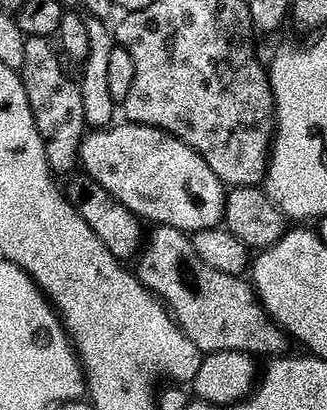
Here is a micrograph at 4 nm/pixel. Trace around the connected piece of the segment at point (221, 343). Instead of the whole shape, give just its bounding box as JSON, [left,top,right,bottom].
[134,225,290,359]

